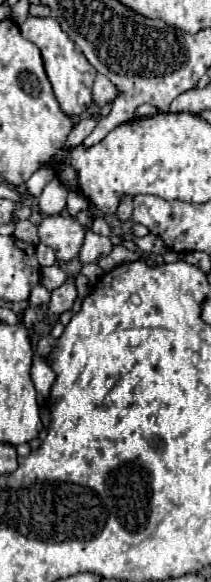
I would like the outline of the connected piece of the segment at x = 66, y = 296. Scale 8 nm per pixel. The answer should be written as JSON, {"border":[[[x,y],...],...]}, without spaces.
{"border":[[[70,276],[60,288],[56,288],[52,292],[52,300],[50,300],[50,312],[52,314],[62,314],[66,310],[72,308],[74,300],[78,296],[78,290],[76,290],[76,280]]]}

